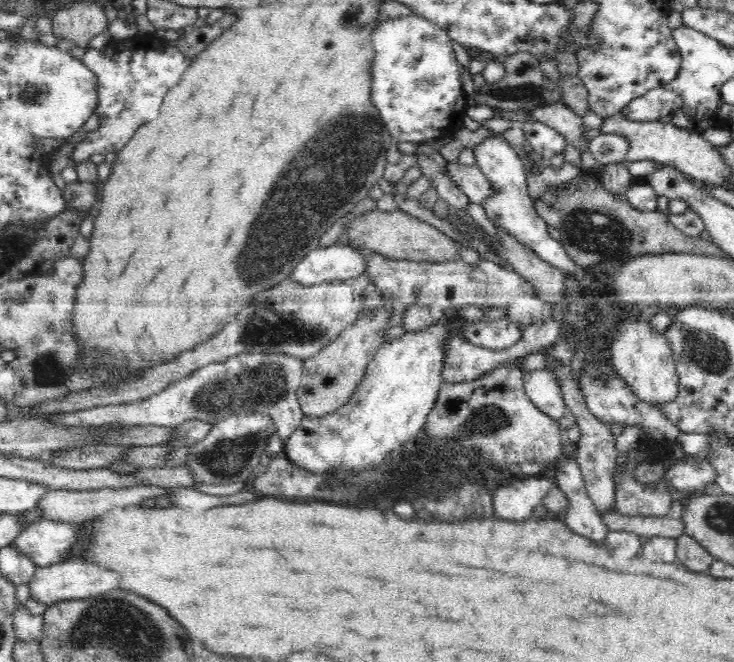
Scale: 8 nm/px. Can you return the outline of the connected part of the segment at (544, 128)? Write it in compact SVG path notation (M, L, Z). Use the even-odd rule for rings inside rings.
M539 121L519 123L519 125L525 133L525 140L532 146L532 150L541 155L546 162L556 154L563 154L567 141L555 128Z

